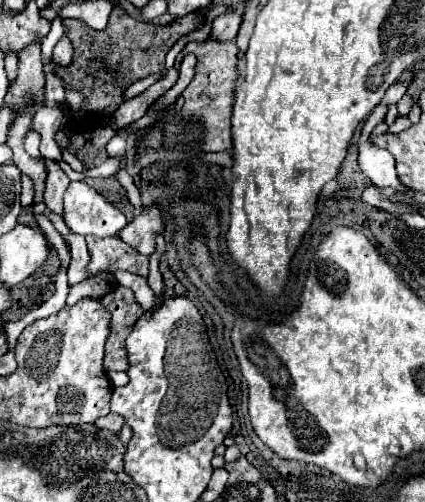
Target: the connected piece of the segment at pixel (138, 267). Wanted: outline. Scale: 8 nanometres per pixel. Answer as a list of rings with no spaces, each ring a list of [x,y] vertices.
[[[87,236],[87,248],[91,256],[87,270],[91,276],[115,270],[133,272],[143,278],[147,278],[149,274],[149,258],[141,256],[137,250],[127,246],[119,236],[111,238]]]

